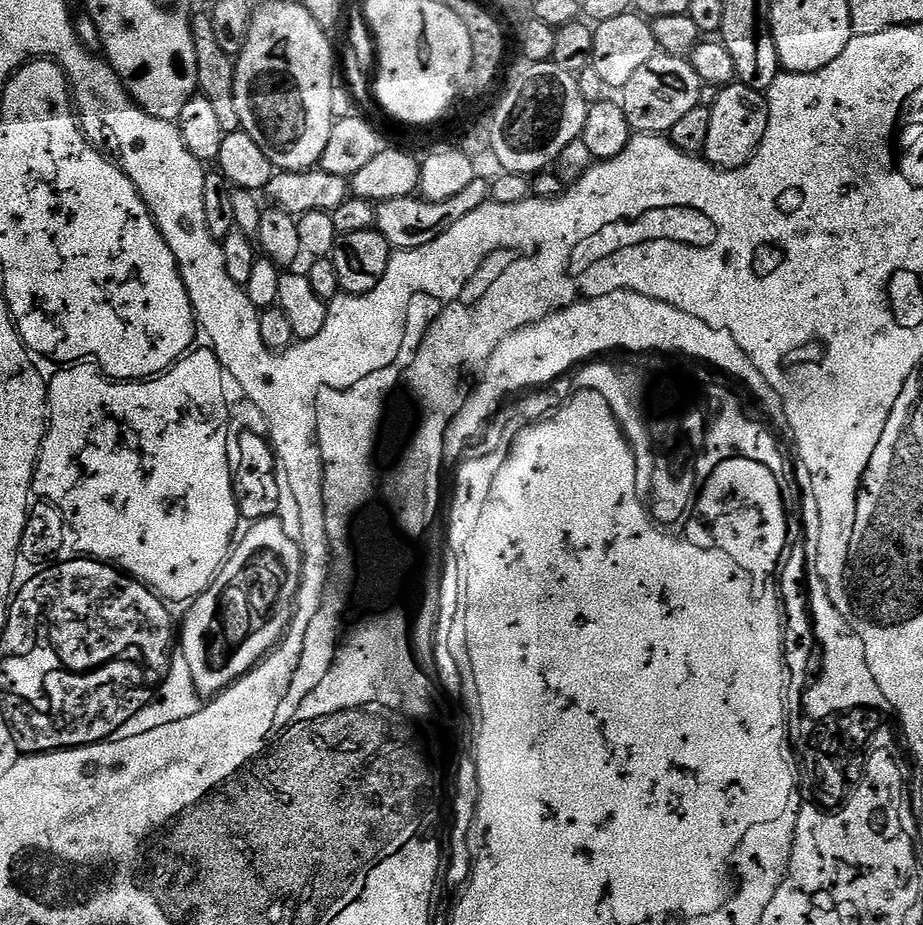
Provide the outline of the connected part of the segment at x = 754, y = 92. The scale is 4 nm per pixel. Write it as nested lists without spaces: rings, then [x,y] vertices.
[[[733,82],[715,93],[716,101],[710,104],[712,114],[710,120],[710,135],[706,138],[706,146],[702,153],[703,159],[715,168],[730,169],[746,166],[754,158],[762,138],[766,138],[768,125],[768,97],[761,89],[751,88],[739,82]]]

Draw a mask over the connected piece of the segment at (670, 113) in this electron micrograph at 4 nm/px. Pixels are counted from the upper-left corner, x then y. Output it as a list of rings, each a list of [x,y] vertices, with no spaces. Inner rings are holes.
[[[663,54],[652,56],[650,62],[645,62],[622,89],[622,105],[631,131],[636,134],[671,133],[672,127],[684,115],[701,107],[700,88],[702,89],[702,82],[691,59]]]

